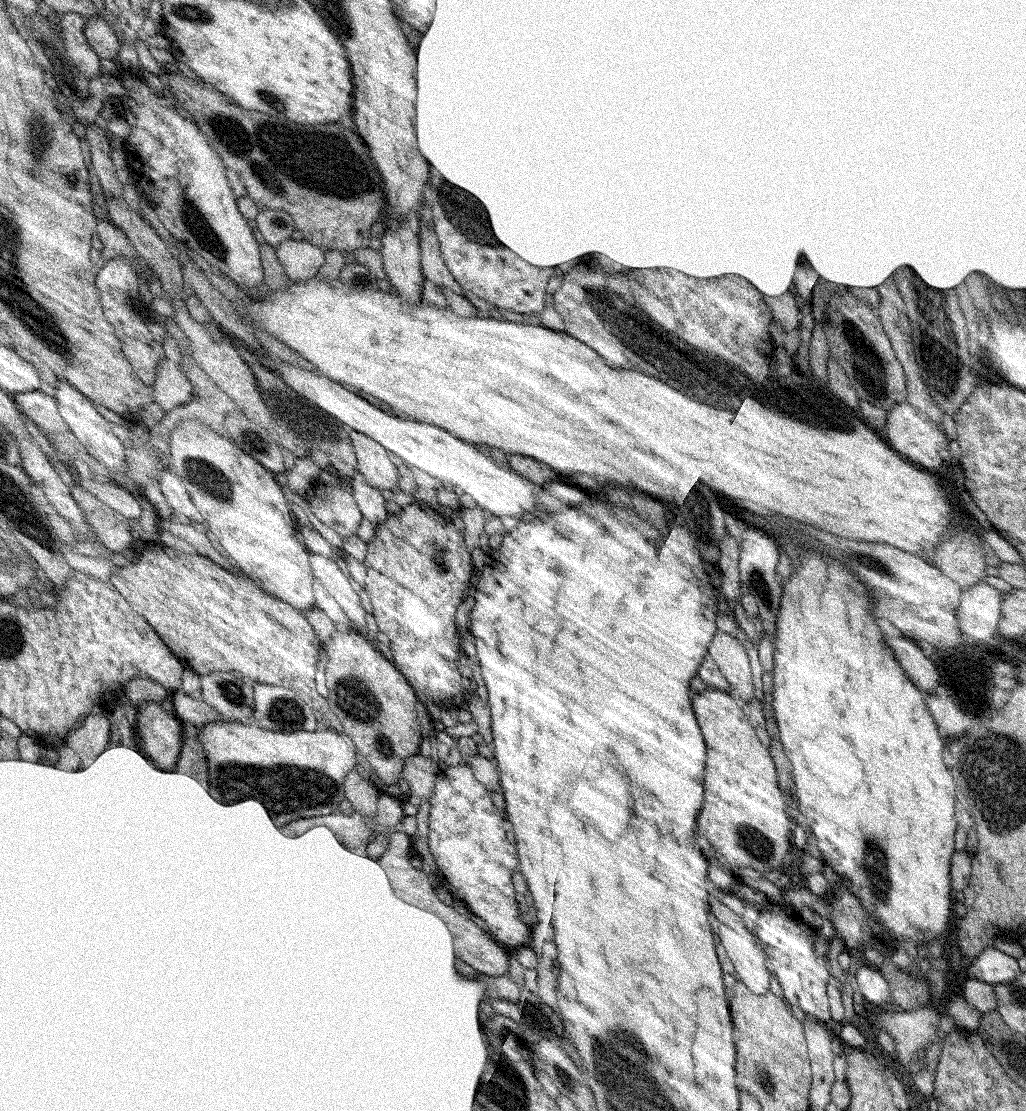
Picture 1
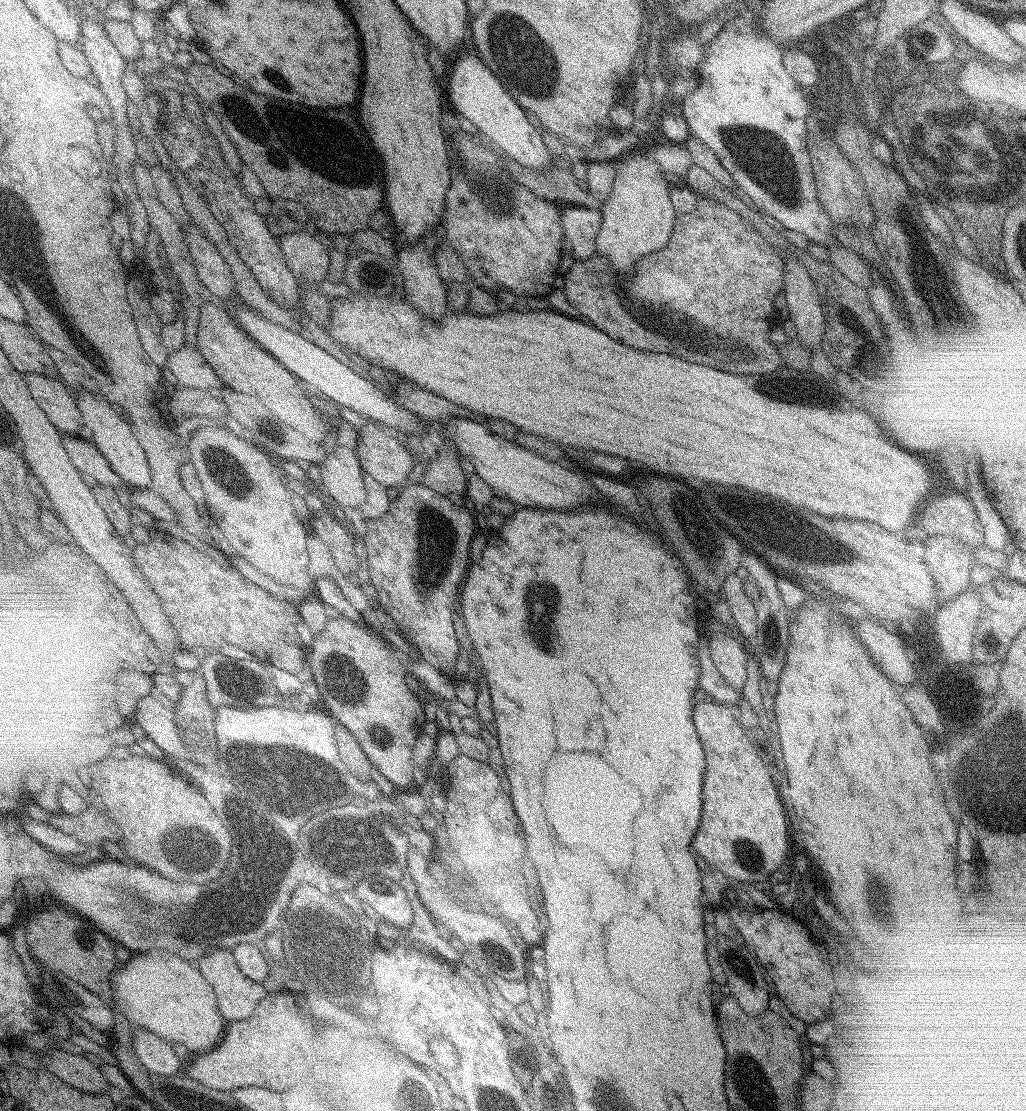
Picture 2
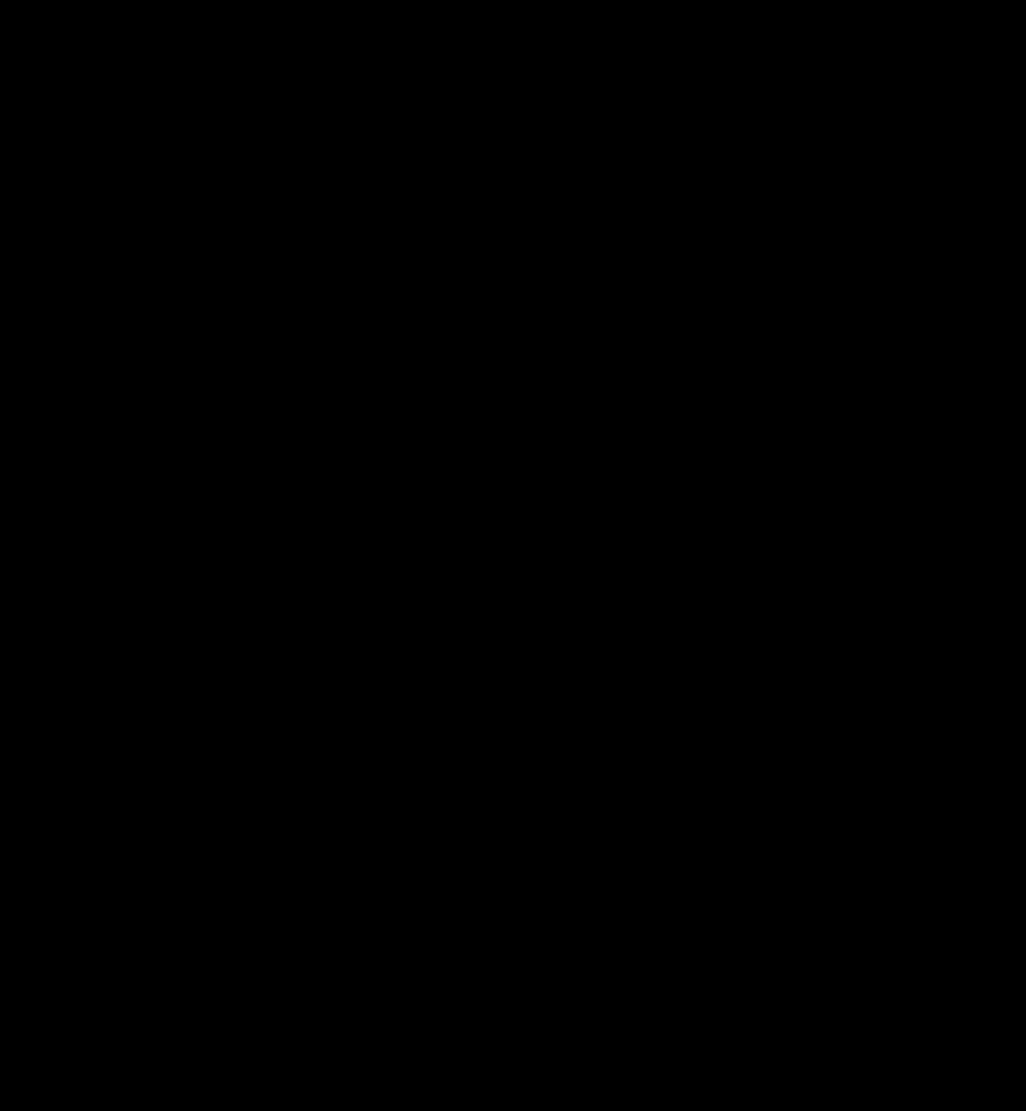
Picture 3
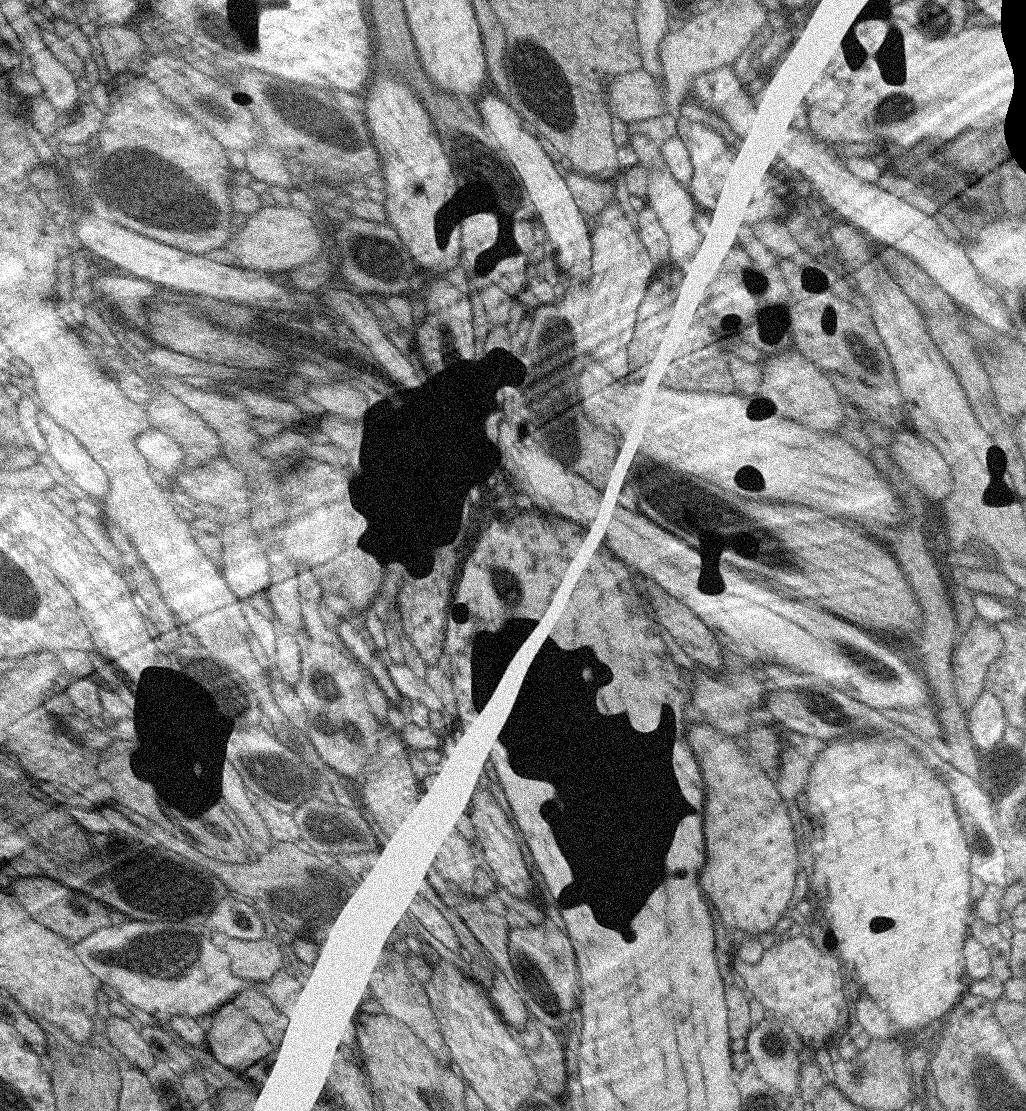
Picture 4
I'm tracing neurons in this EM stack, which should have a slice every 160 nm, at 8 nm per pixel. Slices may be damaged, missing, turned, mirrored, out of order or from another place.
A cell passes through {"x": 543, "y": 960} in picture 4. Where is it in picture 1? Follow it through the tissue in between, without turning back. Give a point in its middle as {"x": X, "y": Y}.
{"x": 407, "y": 890}

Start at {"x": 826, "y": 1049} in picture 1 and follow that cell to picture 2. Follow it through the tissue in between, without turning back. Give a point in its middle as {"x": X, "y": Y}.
{"x": 816, "y": 1093}

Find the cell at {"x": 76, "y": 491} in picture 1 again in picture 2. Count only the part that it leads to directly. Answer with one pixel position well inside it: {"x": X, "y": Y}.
{"x": 107, "y": 498}

